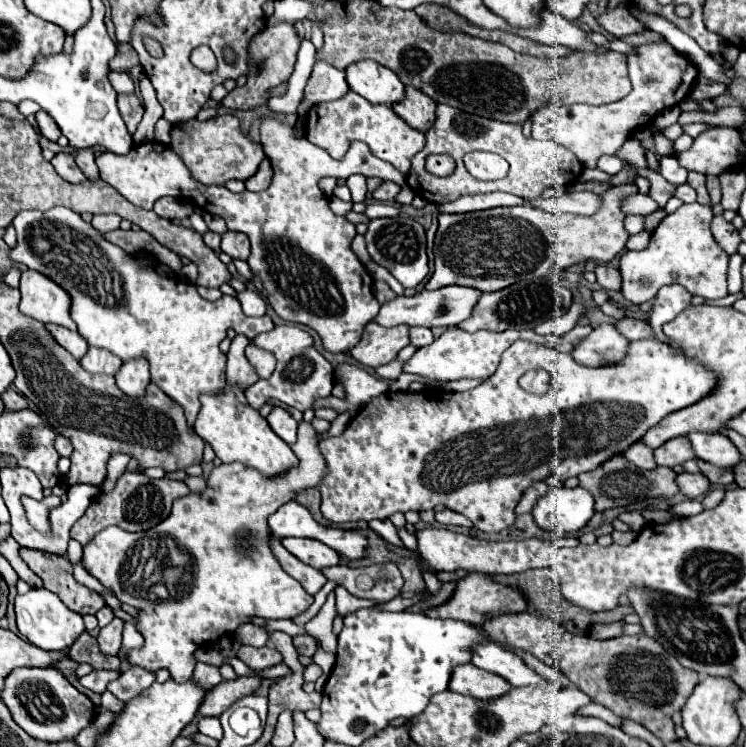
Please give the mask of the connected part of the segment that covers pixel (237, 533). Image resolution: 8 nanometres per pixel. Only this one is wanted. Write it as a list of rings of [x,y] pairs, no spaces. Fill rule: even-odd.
[[[305,421],[299,423],[299,427],[297,427],[297,441],[295,441],[291,447],[295,449],[297,465],[291,467],[289,471],[285,471],[285,473],[279,475],[279,477],[265,479],[265,475],[259,475],[259,471],[255,471],[255,469],[251,469],[251,467],[247,467],[247,465],[243,465],[243,463],[219,465],[219,467],[215,467],[215,469],[211,471],[211,475],[209,475],[209,479],[207,479],[207,489],[205,489],[205,491],[201,491],[201,493],[189,493],[189,495],[185,495],[185,497],[175,499],[169,519],[163,521],[163,523],[159,523],[159,525],[155,525],[155,527],[151,527],[151,531],[145,531],[145,533],[127,533],[127,531],[123,531],[123,529],[119,529],[117,526],[111,526],[107,527],[107,529],[103,529],[103,531],[99,531],[87,545],[83,545],[83,567],[85,567],[93,577],[97,577],[97,579],[101,581],[101,585],[105,585],[107,589],[111,589],[111,591],[115,593],[115,597],[117,597],[121,603],[127,603],[127,605],[131,605],[131,607],[135,607],[135,609],[139,611],[135,629],[143,635],[145,643],[143,643],[143,647],[131,649],[131,651],[127,653],[127,661],[129,661],[131,665],[145,667],[147,671],[167,669],[167,671],[171,673],[171,677],[173,677],[177,683],[185,683],[187,679],[193,677],[193,669],[195,669],[195,665],[197,665],[193,653],[195,653],[201,645],[217,643],[221,637],[227,637],[227,633],[233,635],[243,623],[249,623],[253,617],[261,617],[261,619],[293,619],[293,617],[297,617],[299,613],[303,613],[303,611],[313,603],[313,597],[311,597],[307,591],[303,591],[303,587],[301,587],[291,575],[287,575],[287,573],[283,571],[283,567],[277,563],[275,555],[271,555],[271,549],[269,549],[269,543],[271,543],[271,529],[267,527],[269,515],[273,515],[283,503],[293,501],[297,493],[301,493],[301,491],[305,491],[305,489],[311,489],[311,487],[319,487],[321,481],[323,481],[323,477],[327,475],[325,457],[323,457],[321,451],[319,451],[317,431],[313,429],[311,423],[305,423]],[[147,587],[175,587],[175,593],[167,595],[165,601],[163,601],[163,599],[153,599],[153,601],[151,601],[151,599],[147,599]]]

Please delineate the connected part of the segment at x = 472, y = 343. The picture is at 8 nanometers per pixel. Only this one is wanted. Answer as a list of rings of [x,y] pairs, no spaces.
[[[457,327],[447,329],[439,339],[435,339],[427,347],[419,347],[415,355],[403,365],[403,373],[415,373],[425,379],[441,379],[441,381],[457,381],[457,379],[485,379],[491,377],[501,361],[503,351],[515,343],[517,339],[525,339],[523,331],[503,331],[503,333],[493,333],[493,331],[459,331]]]

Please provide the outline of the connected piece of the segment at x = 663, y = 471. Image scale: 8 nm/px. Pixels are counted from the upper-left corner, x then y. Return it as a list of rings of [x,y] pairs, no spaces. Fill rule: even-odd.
[[[615,455],[613,459],[605,461],[599,469],[587,471],[579,475],[579,487],[587,489],[595,499],[595,511],[605,511],[611,507],[623,507],[627,503],[635,503],[635,499],[649,499],[649,497],[673,497],[679,487],[675,483],[677,473],[669,467],[657,467],[653,471],[637,471],[633,463],[629,463],[623,455]]]

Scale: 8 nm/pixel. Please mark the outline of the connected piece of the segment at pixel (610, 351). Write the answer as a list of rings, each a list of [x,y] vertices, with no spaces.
[[[605,323],[593,329],[593,333],[587,335],[587,339],[583,339],[583,343],[575,345],[571,357],[591,367],[617,363],[625,357],[627,345],[629,341],[615,327],[611,323]]]

